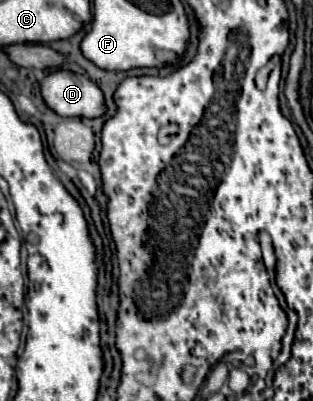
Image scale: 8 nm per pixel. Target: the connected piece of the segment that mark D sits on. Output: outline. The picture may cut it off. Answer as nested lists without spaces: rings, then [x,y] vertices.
[[[54,70],[38,84],[46,106],[58,116],[98,118],[106,110],[102,90],[86,74]]]

